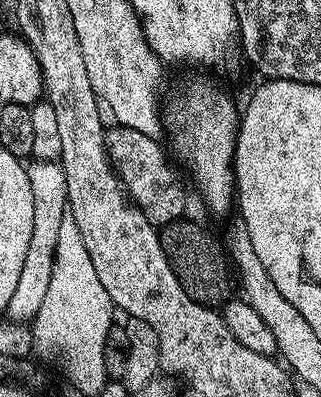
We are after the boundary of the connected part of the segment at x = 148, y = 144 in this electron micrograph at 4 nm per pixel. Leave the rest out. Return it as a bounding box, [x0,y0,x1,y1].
[106,126,186,226]

